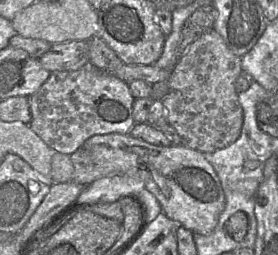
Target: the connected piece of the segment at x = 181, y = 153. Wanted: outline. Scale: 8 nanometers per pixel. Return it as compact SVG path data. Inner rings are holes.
M129 134L95 135L70 155L74 167L72 182L88 186L103 177L126 176L143 183L154 195L166 216L178 222L193 234L209 235L218 224L218 219L225 207L225 193L212 165L203 153L186 146L156 146L136 139Z

